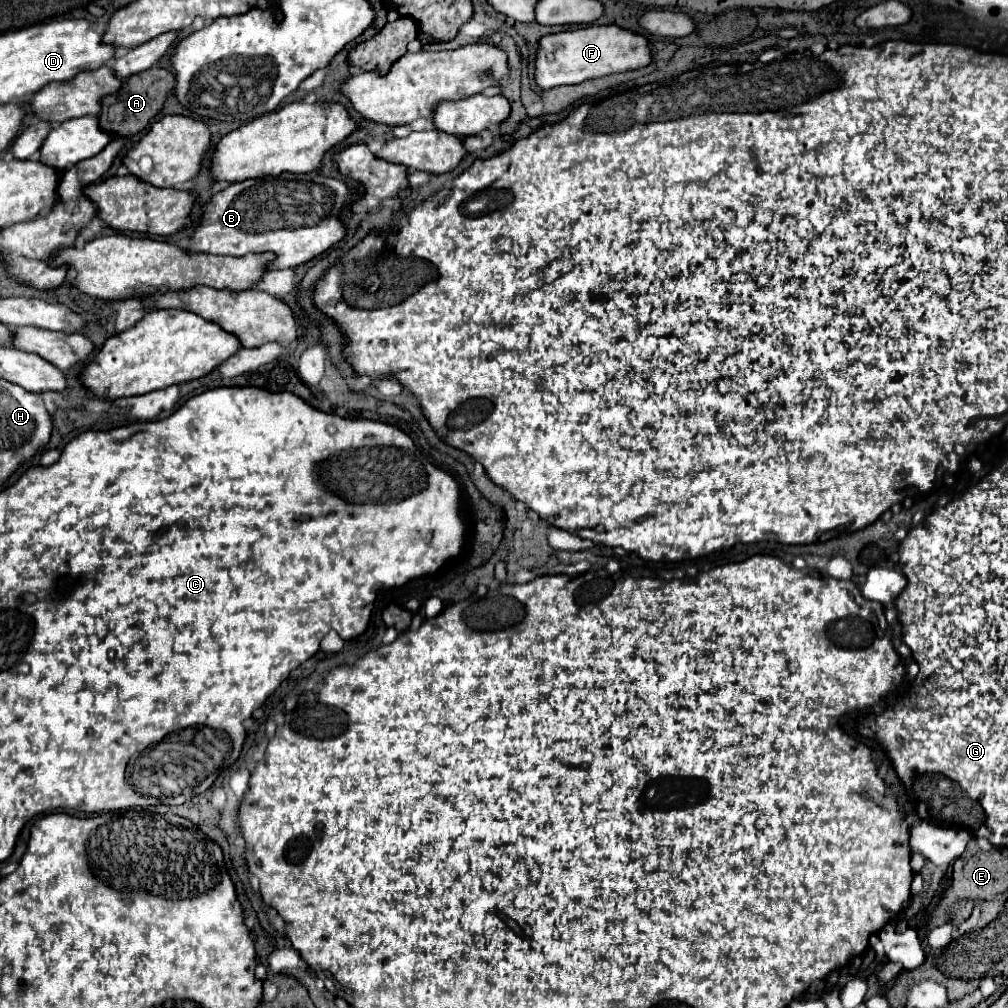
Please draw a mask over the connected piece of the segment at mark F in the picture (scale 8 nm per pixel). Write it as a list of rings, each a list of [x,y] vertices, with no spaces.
[[[591,25],[591,27],[545,35],[539,41],[539,51],[535,61],[535,81],[541,89],[577,85],[595,77],[643,69],[651,65],[651,59],[653,59],[653,51],[647,37],[623,29],[619,25]]]

